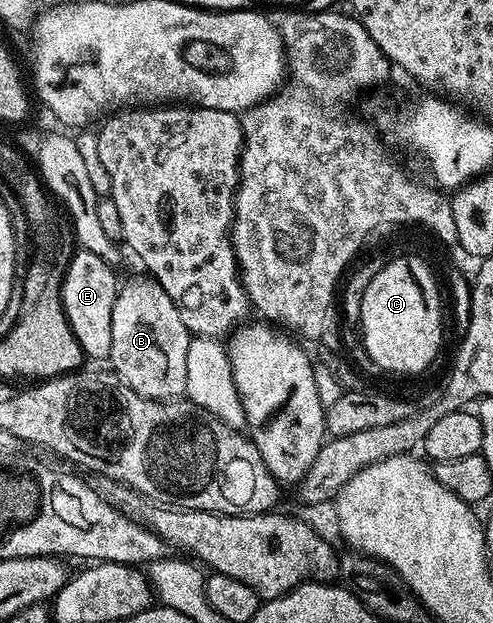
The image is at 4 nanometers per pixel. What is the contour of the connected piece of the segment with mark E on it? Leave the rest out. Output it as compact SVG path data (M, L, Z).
M79 248L74 257L70 260L70 265L66 269L66 278L62 280L62 306L66 312L68 323L80 343L83 354L87 358L102 357L109 358L112 347L112 307L116 303L116 295L120 288L120 280L116 274L115 266L109 265L100 256L94 255L91 251Z

